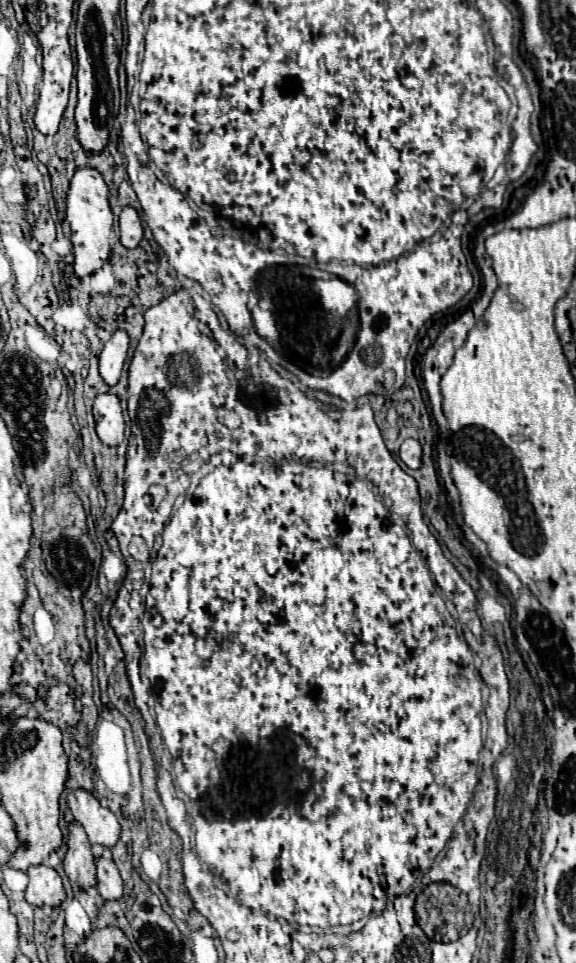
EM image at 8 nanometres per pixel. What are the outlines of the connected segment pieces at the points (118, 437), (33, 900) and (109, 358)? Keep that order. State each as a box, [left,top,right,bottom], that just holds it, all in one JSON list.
[[93,394,125,446],[25,866,65,906],[99,330,129,386]]

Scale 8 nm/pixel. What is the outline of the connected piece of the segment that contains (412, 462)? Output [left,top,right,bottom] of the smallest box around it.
[399,440,421,468]

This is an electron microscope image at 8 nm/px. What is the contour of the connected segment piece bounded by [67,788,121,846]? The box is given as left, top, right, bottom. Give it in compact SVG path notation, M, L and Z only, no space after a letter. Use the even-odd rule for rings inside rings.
M71 790L67 796L67 804L79 824L83 824L89 842L91 844L103 844L103 846L113 846L119 838L121 826L115 818L115 814L109 808L103 808L99 800L83 790Z

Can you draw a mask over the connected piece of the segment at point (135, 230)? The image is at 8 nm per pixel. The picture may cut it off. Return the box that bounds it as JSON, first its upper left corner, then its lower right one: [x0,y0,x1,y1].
[119,206,143,248]

